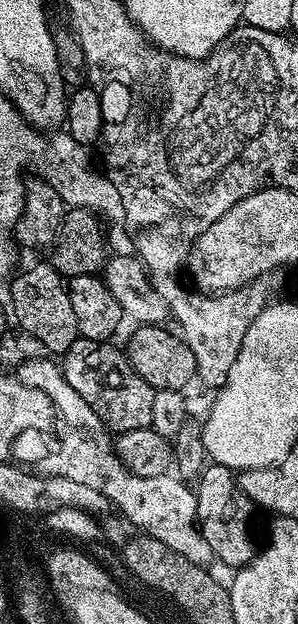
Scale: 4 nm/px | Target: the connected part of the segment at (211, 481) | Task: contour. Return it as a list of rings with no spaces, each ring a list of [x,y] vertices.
[[[208,464],[207,468],[197,478],[195,489],[197,511],[195,516],[199,522],[199,529],[205,535],[212,554],[219,557],[227,565],[242,567],[249,565],[257,552],[257,544],[251,538],[252,506],[247,496],[239,490],[237,477],[232,470],[225,466]]]

